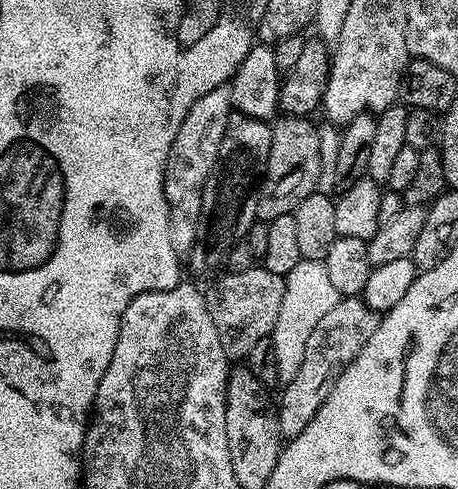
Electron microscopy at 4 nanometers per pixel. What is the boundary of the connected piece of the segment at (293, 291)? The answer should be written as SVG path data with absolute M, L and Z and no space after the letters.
M301 259L290 273L284 276L284 292L282 293L282 309L278 309L278 321L274 321L274 329L271 333L271 341L274 345L274 359L278 361L278 380L281 384L294 381L294 376L298 374L298 369L302 365L302 356L306 354L306 345L310 342L310 333L314 333L314 328L334 305L338 305L341 295L338 289L334 289L334 284L330 282L330 277L326 274L326 265L319 259Z

